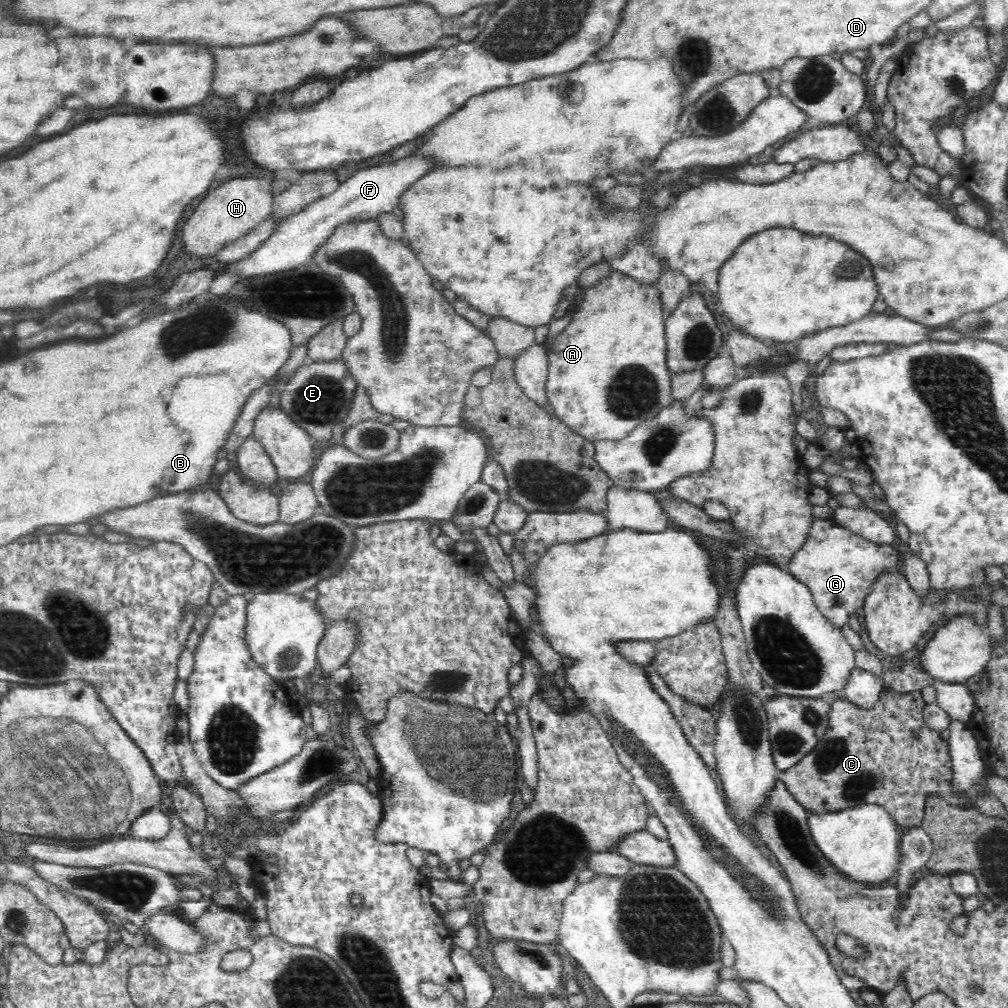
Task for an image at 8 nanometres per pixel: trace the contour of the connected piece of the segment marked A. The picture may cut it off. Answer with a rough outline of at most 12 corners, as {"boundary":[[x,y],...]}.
{"boundary":[[614,271],[549,344],[546,398],[585,440],[670,401],[661,291]]}

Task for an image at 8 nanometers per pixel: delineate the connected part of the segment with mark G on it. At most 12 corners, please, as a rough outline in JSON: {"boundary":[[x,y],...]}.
{"boundary":[[829,517],[811,522],[787,570],[841,630],[894,546]]}

